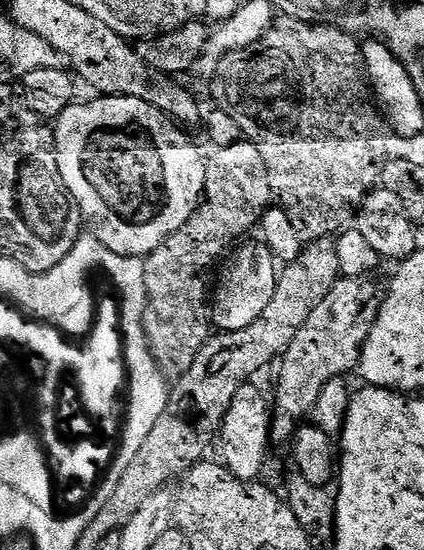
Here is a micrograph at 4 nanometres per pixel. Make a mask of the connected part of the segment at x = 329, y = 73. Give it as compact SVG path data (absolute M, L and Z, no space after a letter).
M280 17L273 22L272 28L257 43L241 51L232 51L229 55L223 55L216 65L216 70L211 72L210 79L212 79L212 99L216 102L215 106L222 113L226 113L238 125L241 136L247 142L254 144L262 153L275 202L289 215L294 229L308 241L324 241L329 238L327 235L339 236L349 226L348 218L351 217L352 210L355 212L373 188L379 184L382 169L388 164L390 158L390 152L388 152L390 131L386 126L385 116L374 98L374 88L364 66L361 40L342 29L328 27L324 23L307 23Z

